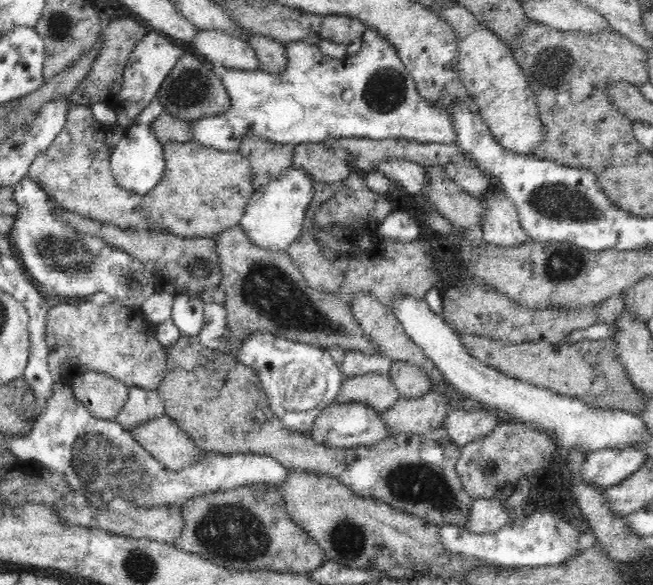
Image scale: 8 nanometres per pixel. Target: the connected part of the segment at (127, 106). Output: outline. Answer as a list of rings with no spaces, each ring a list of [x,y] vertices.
[[[150,30],[140,42],[131,50],[123,70],[122,88],[118,93],[118,106],[115,109],[116,125],[126,130],[136,122],[140,113],[157,96],[160,85],[177,60],[184,54],[184,46],[174,42],[164,34]]]

